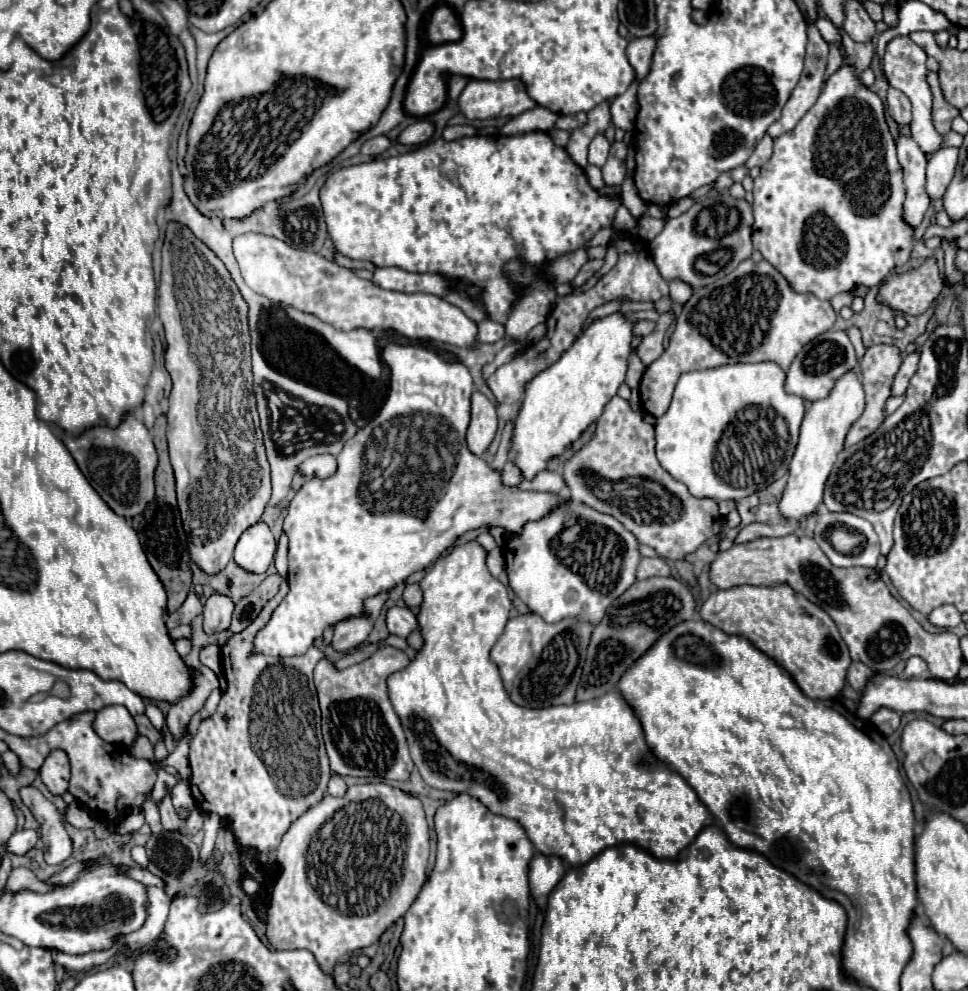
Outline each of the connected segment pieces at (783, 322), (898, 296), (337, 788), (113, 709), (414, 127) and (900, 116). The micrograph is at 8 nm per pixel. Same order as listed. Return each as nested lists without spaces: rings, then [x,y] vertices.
[[[744,260],[736,270],[712,282],[712,286],[692,292],[676,318],[668,348],[642,376],[642,408],[656,418],[662,416],[672,402],[672,392],[680,374],[690,370],[766,360],[788,370],[802,346],[830,330],[834,322],[836,312],[828,300],[820,300],[814,294],[794,292],[788,280],[766,260]]]
[[[928,258],[920,268],[904,274],[894,274],[886,278],[886,284],[880,288],[880,302],[886,302],[892,308],[898,308],[906,314],[922,314],[928,310],[928,306],[938,298],[942,292],[942,280],[938,276],[938,266],[932,258]]]
[[[332,774],[330,782],[328,782],[328,794],[330,796],[344,796],[346,794],[346,782],[338,776],[338,774]]]
[[[106,706],[104,710],[100,710],[94,728],[96,734],[110,744],[130,746],[138,736],[136,722],[128,714],[128,710],[124,710],[124,706]]]
[[[418,120],[400,132],[398,142],[404,146],[418,146],[428,142],[432,134],[434,134],[434,124],[428,120]]]
[[[888,88],[888,112],[890,116],[902,126],[910,124],[910,118],[912,118],[912,112],[910,112],[910,102],[908,102],[908,96],[896,88]]]

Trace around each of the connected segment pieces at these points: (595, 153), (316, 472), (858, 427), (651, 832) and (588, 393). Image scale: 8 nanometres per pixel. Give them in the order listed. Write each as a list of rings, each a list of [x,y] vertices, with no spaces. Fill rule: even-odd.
[[[596,136],[590,144],[590,150],[588,150],[588,162],[594,164],[594,166],[604,166],[606,158],[608,158],[608,150],[610,150],[610,144],[604,136]]]
[[[320,454],[312,456],[306,462],[302,462],[300,472],[304,476],[318,476],[318,478],[328,478],[336,472],[336,456],[332,454]]]
[[[880,344],[880,346],[872,346],[866,350],[862,362],[860,362],[860,368],[862,368],[862,384],[864,384],[864,392],[866,392],[866,408],[862,412],[862,416],[852,424],[848,436],[846,436],[846,448],[864,440],[866,436],[870,436],[884,420],[884,404],[886,400],[890,398],[890,388],[892,388],[892,380],[898,372],[902,364],[902,354],[896,346],[886,346],[886,344]]]
[[[470,540],[466,544],[458,544],[456,548],[452,548],[452,552],[444,558],[438,558],[432,566],[432,570],[426,572],[426,576],[420,582],[420,588],[424,592],[424,602],[420,606],[418,612],[418,622],[422,628],[422,636],[424,636],[424,648],[418,652],[418,656],[412,660],[412,664],[396,674],[392,674],[388,678],[388,692],[390,692],[390,702],[396,710],[396,714],[402,720],[402,728],[406,732],[408,738],[408,746],[410,746],[410,754],[412,760],[416,764],[416,768],[420,770],[420,776],[424,778],[424,782],[432,788],[438,790],[448,790],[454,794],[470,794],[472,798],[480,800],[490,812],[516,820],[520,822],[520,826],[524,828],[528,840],[534,844],[534,848],[546,856],[556,854],[564,860],[564,864],[570,866],[580,866],[586,864],[588,860],[592,860],[596,854],[600,854],[602,850],[616,846],[616,844],[636,844],[644,850],[648,850],[650,854],[654,854],[656,858],[676,858],[680,854],[682,848],[686,848],[688,844],[694,842],[694,838],[698,836],[698,832],[712,824],[712,816],[708,812],[708,808],[698,802],[696,792],[692,790],[692,786],[688,786],[686,780],[682,780],[682,776],[674,770],[670,770],[664,762],[656,760],[656,756],[652,754],[652,750],[648,748],[646,740],[644,740],[644,732],[642,732],[642,724],[636,716],[636,712],[632,710],[632,706],[622,698],[622,694],[618,690],[608,692],[596,700],[588,700],[588,702],[576,702],[576,704],[568,704],[568,706],[550,706],[550,708],[540,708],[540,710],[532,710],[532,708],[522,708],[516,706],[508,692],[502,686],[500,674],[496,664],[490,660],[490,650],[494,646],[494,642],[500,638],[506,622],[508,622],[508,614],[512,608],[512,602],[508,598],[508,590],[506,586],[502,586],[490,572],[486,566],[486,550],[476,542]]]
[[[622,314],[596,320],[576,338],[554,366],[526,384],[512,438],[512,450],[516,452],[514,464],[522,470],[526,480],[532,480],[540,470],[546,470],[548,460],[562,454],[566,446],[588,428],[588,424],[596,422],[606,402],[616,396],[618,386],[626,378],[632,342],[630,332],[632,324],[626,322]]]

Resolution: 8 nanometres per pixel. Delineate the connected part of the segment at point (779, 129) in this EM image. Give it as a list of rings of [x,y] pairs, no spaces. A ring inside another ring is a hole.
[[[808,24],[808,46],[800,82],[792,90],[792,96],[788,98],[782,110],[782,116],[768,128],[768,136],[778,138],[780,134],[790,132],[798,124],[798,120],[814,106],[824,84],[826,60],[828,60],[828,44],[820,36],[816,24]]]

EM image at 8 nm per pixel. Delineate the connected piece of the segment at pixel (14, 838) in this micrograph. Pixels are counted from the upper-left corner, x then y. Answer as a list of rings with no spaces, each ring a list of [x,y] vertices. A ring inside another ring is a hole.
[[[18,830],[18,832],[14,832],[14,834],[8,838],[6,850],[8,850],[10,854],[22,856],[22,854],[26,854],[28,850],[34,848],[36,840],[38,840],[36,830]]]

